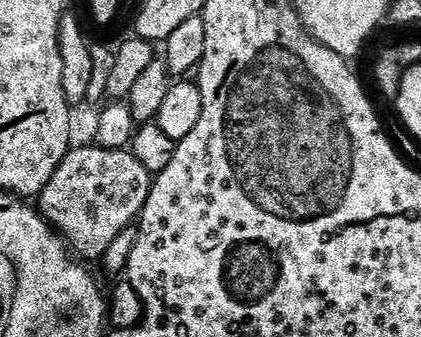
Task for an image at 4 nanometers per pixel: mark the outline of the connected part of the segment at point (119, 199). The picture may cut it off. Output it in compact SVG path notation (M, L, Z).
M93 143L87 145L87 149L74 147L66 154L60 167L56 167L52 179L48 179L48 183L38 194L36 208L44 220L69 242L75 254L98 255L109 247L122 229L131 228L142 216L142 208L150 194L152 174L144 167L144 163L140 163L140 159L134 157L129 148L100 149Z

